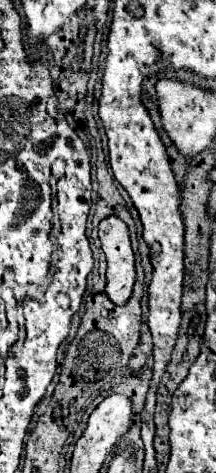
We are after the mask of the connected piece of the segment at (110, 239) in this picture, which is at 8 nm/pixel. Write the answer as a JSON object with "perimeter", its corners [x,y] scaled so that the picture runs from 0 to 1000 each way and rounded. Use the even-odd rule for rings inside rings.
{"perimeter":[[[481,461],[454,482],[454,503],[472,529],[491,537],[491,626],[537,643],[565,647],[611,622],[620,605],[620,533],[602,524],[593,478],[537,461]]]}

